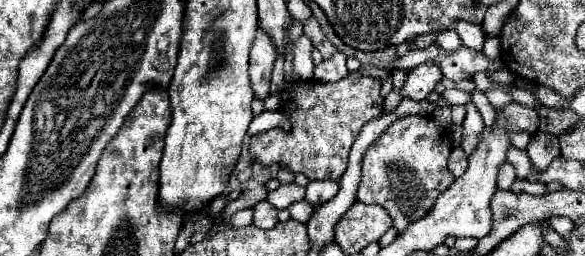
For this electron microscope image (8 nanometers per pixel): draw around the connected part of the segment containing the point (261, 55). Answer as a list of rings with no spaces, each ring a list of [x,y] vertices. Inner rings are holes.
[[[258,23],[256,39],[250,47],[250,81],[254,93],[260,99],[266,99],[270,95],[268,87],[270,87],[270,73],[274,59],[276,59],[276,47],[272,45],[272,39],[266,37],[262,25]]]

